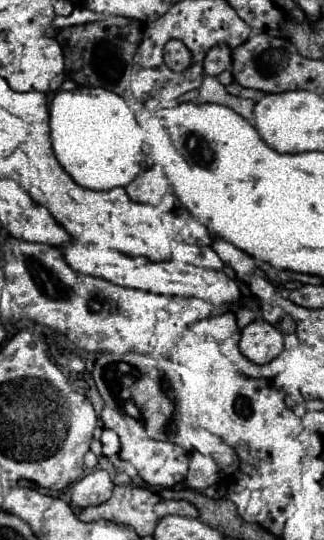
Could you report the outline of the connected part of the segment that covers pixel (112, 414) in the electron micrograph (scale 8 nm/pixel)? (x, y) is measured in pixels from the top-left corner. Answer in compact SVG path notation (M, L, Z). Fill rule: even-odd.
M111 407L103 409L101 421L103 421L103 427L113 429L119 435L119 439L121 439L121 451L119 451L121 459L133 463L143 481L147 481L149 485L157 485L157 487L173 487L175 483L181 483L185 479L187 467L189 467L189 453L183 447L179 447L177 443L171 443L171 441L153 441L153 439L135 441L135 439L131 439L123 415L117 409L111 409Z

